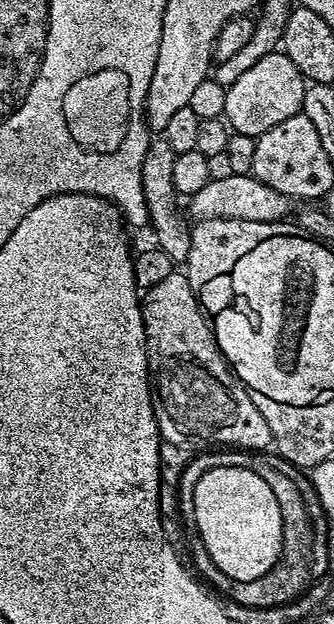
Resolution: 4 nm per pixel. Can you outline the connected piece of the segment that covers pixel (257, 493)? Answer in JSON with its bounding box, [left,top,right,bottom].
[193,465,283,583]

